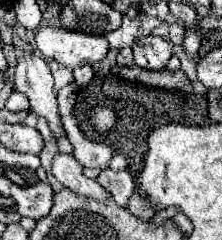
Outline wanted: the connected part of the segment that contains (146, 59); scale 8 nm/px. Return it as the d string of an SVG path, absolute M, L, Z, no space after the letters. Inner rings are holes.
M140 37L134 45L134 65L142 69L164 69L172 57L172 45L162 37Z

